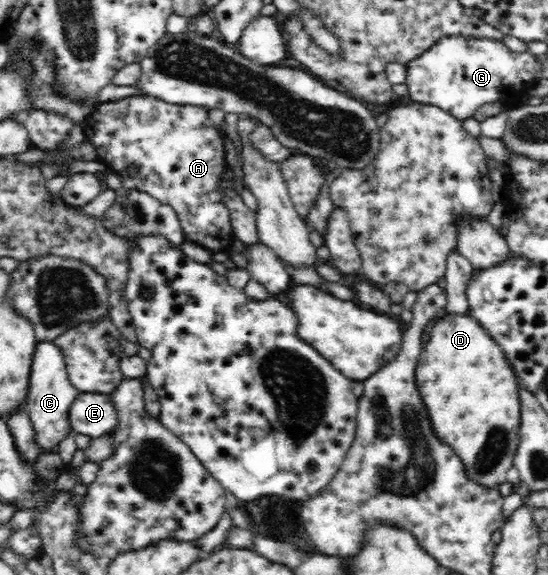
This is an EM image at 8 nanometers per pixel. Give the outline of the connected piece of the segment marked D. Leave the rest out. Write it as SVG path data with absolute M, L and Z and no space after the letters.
M449 312L449 316L437 320L433 324L431 330L431 338L423 350L423 356L419 356L417 362L416 374L418 390L420 391L423 404L427 404L431 416L430 421L433 424L434 432L439 432L439 436L443 436L443 441L447 441L454 452L458 456L463 456L463 464L467 464L467 468L471 468L471 476L475 476L475 480L483 480L483 484L503 484L507 480L507 471L513 466L513 456L515 456L516 448L519 444L520 420L522 411L522 399L520 395L518 377L513 372L513 365L509 364L507 354L502 346L482 327L482 324L471 313L455 313Z

